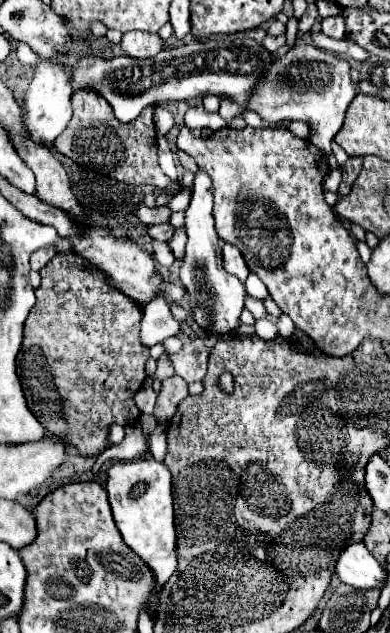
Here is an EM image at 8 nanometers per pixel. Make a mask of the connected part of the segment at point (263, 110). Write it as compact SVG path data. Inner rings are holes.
M297 37L295 45L283 57L273 59L267 71L263 71L263 77L259 77L259 83L251 91L251 99L243 105L229 97L221 97L219 115L231 121L233 117L241 117L245 111L255 111L267 123L305 121L311 129L309 141L325 155L331 155L331 141L341 129L345 111L357 93L359 89L351 79L351 65L345 57L325 53Z

